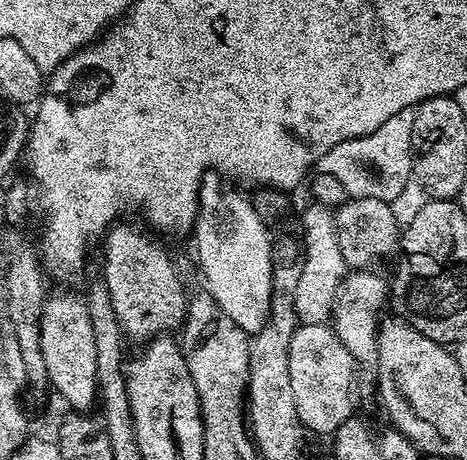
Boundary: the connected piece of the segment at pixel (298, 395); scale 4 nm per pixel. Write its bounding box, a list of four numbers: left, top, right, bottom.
[287,324,353,435]

